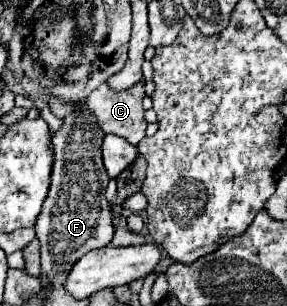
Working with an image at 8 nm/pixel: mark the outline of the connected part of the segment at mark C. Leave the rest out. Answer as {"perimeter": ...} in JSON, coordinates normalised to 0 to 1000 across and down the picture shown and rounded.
{"perimeter":[[[373,271],[338,284],[303,317],[303,356],[338,382],[366,435],[415,441],[477,474],[505,448],[512,402],[498,389],[491,324],[505,317],[505,271],[477,271],[436,297],[394,297]]]}

